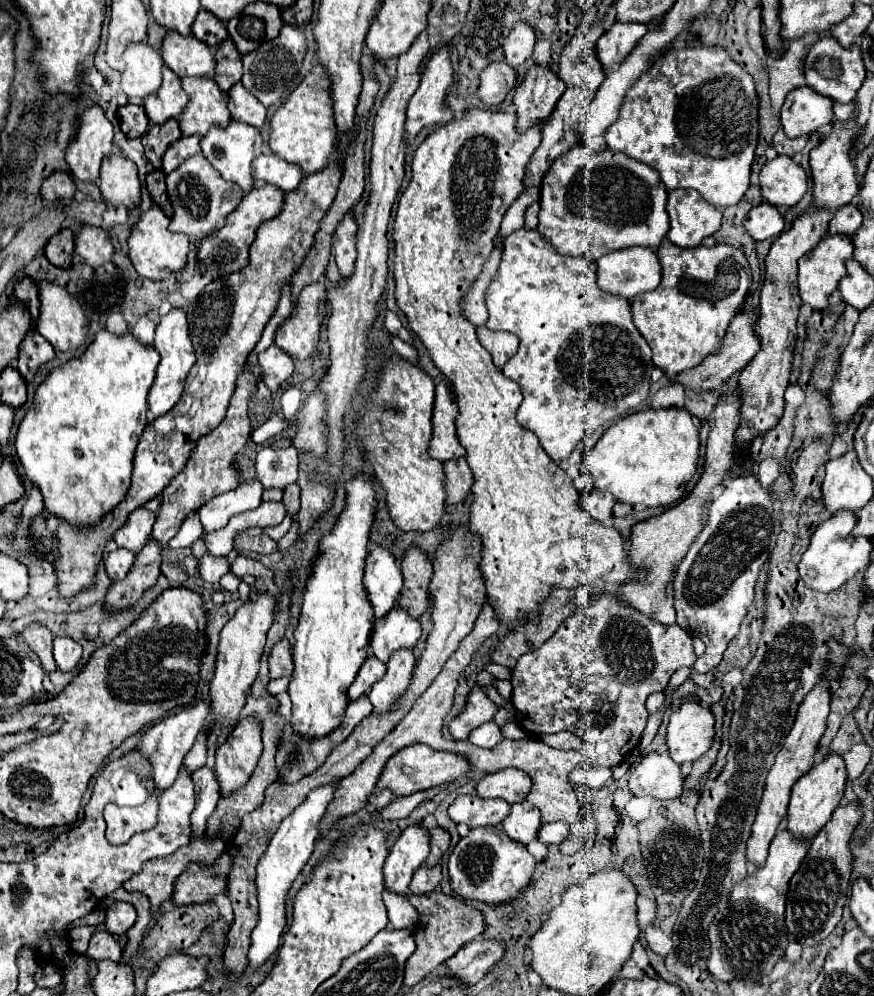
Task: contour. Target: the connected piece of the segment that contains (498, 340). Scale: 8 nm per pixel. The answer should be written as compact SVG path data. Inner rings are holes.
M478 326L476 334L478 334L478 342L492 354L494 364L498 368L502 368L518 350L518 338L514 334L494 332L494 330L488 330L486 326Z

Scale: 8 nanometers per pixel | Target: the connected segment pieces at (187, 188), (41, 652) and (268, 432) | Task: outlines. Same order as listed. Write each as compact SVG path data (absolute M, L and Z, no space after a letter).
M202 154L186 160L178 172L170 172L170 176L166 176L166 184L174 208L170 232L184 232L192 240L202 240L222 228L222 224L226 224L226 216L236 210L244 196L242 188L238 188L234 182L224 180L216 168L210 168L210 162Z
M40 624L28 626L22 632L22 638L30 646L30 650L38 654L38 658L42 662L42 668L48 674L58 670L56 662L54 662L54 656L52 656L52 640L54 640L54 636L50 636L50 630L46 630L46 626L40 626Z
M272 414L270 420L253 432L252 439L256 443L263 443L270 437L282 434L284 426L286 429L288 422L280 419L276 414Z

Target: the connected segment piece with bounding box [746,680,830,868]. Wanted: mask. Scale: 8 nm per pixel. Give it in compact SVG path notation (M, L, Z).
M822 680L808 692L808 696L804 698L804 702L798 708L798 716L794 722L794 728L790 730L790 734L786 736L782 750L776 756L774 766L768 772L766 778L766 786L764 786L764 796L760 800L758 812L756 812L756 820L752 824L752 836L748 838L746 844L746 858L754 868L762 868L764 860L768 858L768 846L772 842L772 838L776 836L776 830L780 828L780 822L784 820L786 812L788 812L788 800L790 800L790 792L794 782L810 770L810 766L814 764L814 752L818 748L818 742L826 730L826 718L830 714L830 692L826 692L826 688L822 688Z

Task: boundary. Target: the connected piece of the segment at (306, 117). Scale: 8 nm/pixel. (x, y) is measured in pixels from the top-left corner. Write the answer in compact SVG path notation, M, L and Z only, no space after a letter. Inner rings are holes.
M314 64L312 72L306 74L302 84L290 94L288 102L276 110L270 120L270 150L302 166L306 174L324 170L330 164L334 144L338 140L338 130L334 122L334 100L330 94L330 76L324 72L322 64Z

